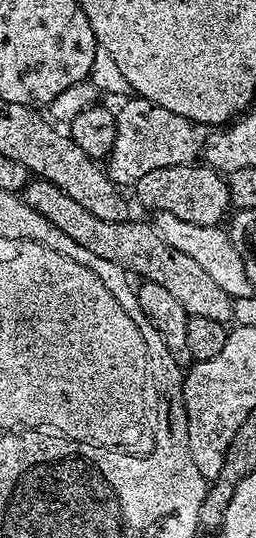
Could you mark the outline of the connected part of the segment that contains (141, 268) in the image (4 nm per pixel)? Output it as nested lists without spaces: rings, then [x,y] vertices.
[[[30,180],[23,191],[24,202],[39,212],[55,228],[59,228],[75,244],[87,248],[87,252],[95,252],[99,260],[107,260],[125,271],[126,275],[138,274],[138,279],[160,284],[166,292],[172,292],[175,300],[183,304],[183,308],[189,315],[203,316],[204,319],[217,320],[228,323],[233,317],[233,299],[219,284],[215,284],[214,278],[208,274],[202,266],[191,256],[171,248],[163,236],[159,236],[152,225],[145,222],[130,220],[127,222],[112,222],[102,220],[99,216],[87,212],[83,204],[75,204],[67,192],[63,192],[55,184],[44,180]]]

